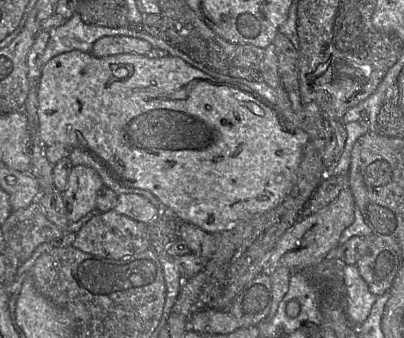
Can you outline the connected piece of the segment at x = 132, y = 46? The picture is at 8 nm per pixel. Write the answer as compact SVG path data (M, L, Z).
M104 36L94 43L91 53L96 57L119 54L148 55L153 48L148 41L136 37Z

